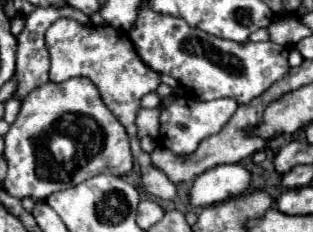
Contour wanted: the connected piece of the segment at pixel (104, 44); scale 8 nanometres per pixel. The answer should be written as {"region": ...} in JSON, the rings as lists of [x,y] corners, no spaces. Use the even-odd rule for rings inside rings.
{"region":[[[58,19],[46,31],[46,45],[50,51],[50,81],[62,83],[66,79],[72,79],[74,75],[88,77],[100,91],[100,97],[106,103],[106,107],[116,115],[116,119],[124,125],[124,129],[128,133],[132,155],[142,171],[144,191],[154,197],[160,197],[164,201],[174,199],[174,195],[176,195],[174,183],[170,183],[170,179],[160,169],[152,167],[150,155],[144,153],[140,147],[136,113],[140,111],[140,99],[146,93],[156,91],[156,87],[160,85],[160,75],[156,71],[152,71],[136,55],[130,35],[126,31],[116,31],[114,27],[96,27],[96,25],[82,25],[72,19]]]}

